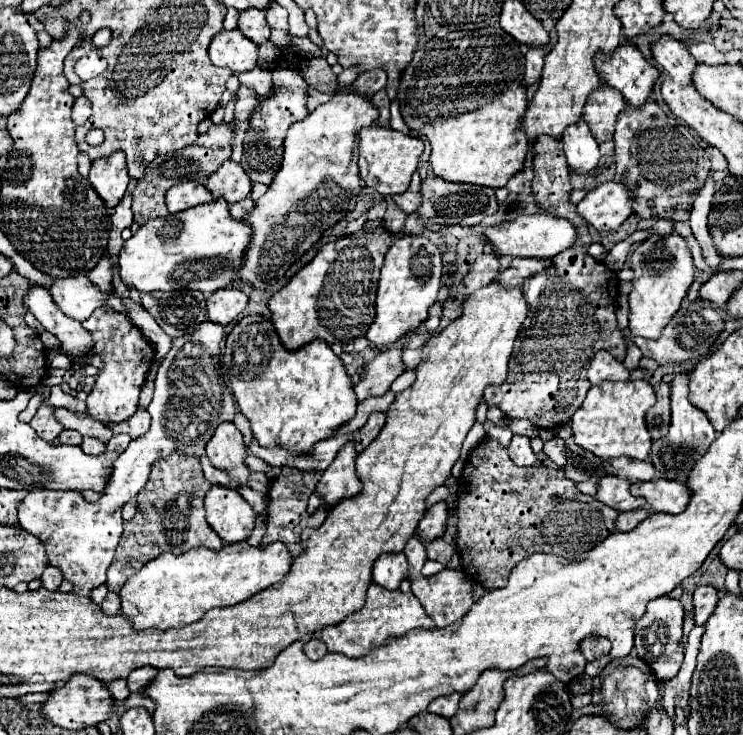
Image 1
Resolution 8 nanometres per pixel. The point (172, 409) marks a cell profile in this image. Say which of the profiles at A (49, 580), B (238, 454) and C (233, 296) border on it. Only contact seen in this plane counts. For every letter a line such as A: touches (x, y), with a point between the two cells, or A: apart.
A: touches (58, 570)
B: touches (213, 434)
C: touches (215, 322)

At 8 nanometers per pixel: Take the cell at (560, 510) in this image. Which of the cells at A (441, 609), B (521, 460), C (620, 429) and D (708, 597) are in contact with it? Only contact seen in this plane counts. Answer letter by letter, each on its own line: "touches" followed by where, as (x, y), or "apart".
A: touches (467, 574)
B: touches (514, 463)
C: apart
D: apart

